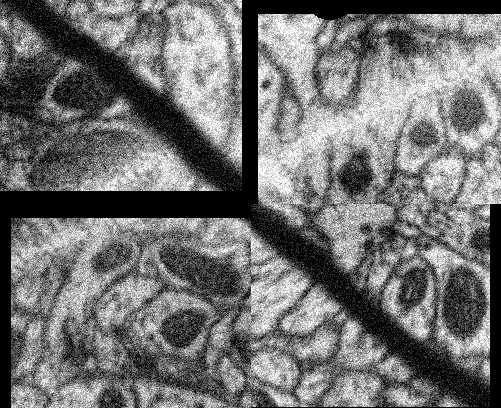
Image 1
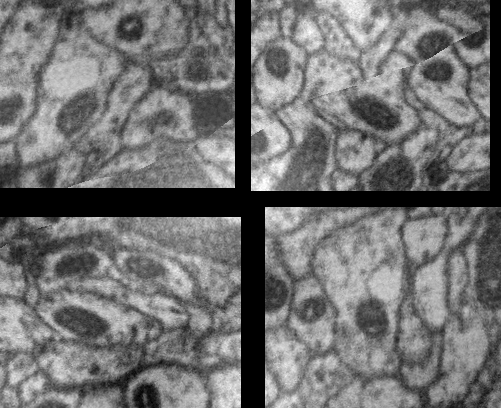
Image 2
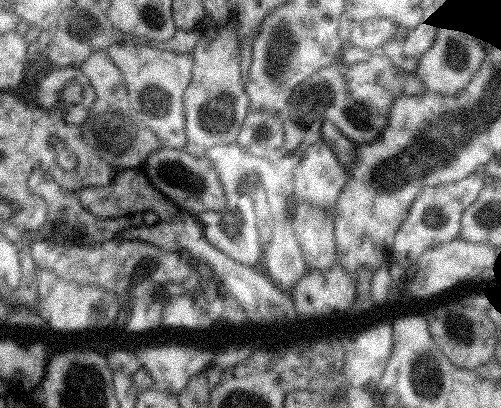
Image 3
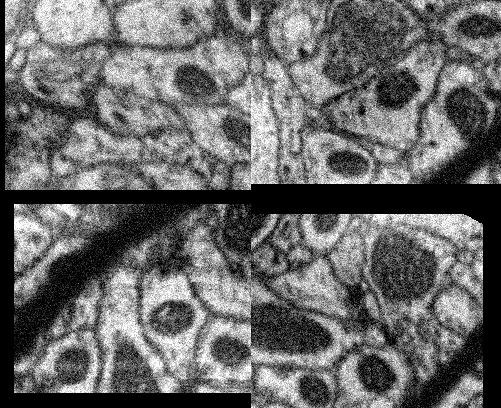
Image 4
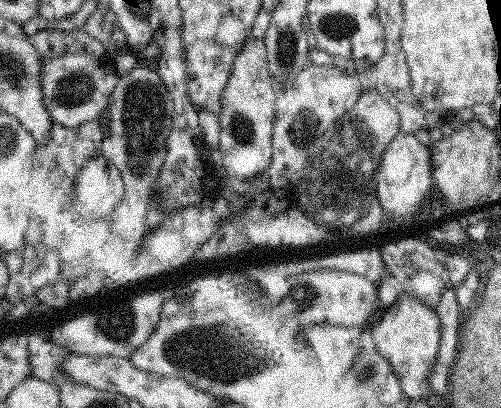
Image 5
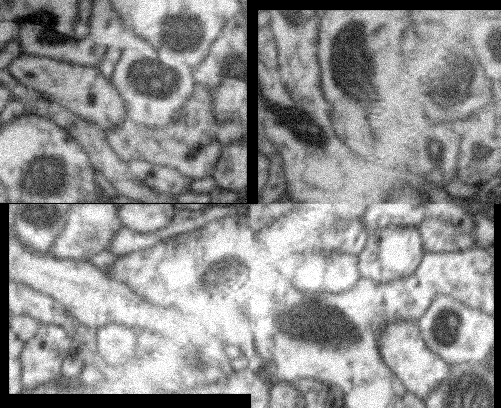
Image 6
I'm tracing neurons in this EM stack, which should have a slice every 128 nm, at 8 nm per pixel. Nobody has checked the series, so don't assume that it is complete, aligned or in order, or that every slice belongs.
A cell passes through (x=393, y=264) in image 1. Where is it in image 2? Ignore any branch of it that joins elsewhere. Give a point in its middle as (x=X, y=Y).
(x=307, y=33)

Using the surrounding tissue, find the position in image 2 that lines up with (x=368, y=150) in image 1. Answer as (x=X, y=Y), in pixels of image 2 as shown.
(x=362, y=318)

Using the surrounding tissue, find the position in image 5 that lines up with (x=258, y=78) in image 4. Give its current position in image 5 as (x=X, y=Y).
(x=433, y=100)

